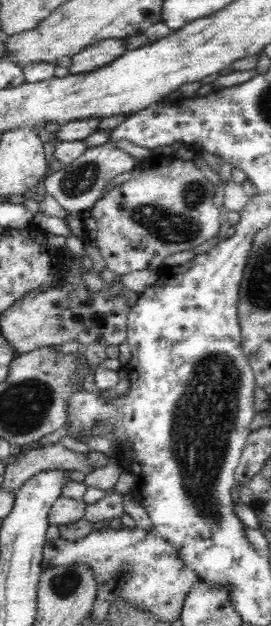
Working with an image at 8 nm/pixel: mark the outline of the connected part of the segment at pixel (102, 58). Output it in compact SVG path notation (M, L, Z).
M100 39L99 42L88 46L84 51L73 56L69 73L89 73L95 69L101 69L102 66L125 54L125 51L127 51L127 47L124 39Z

